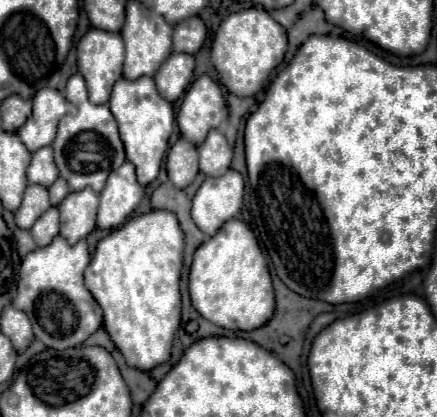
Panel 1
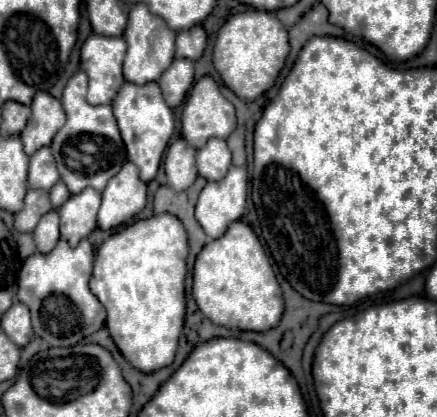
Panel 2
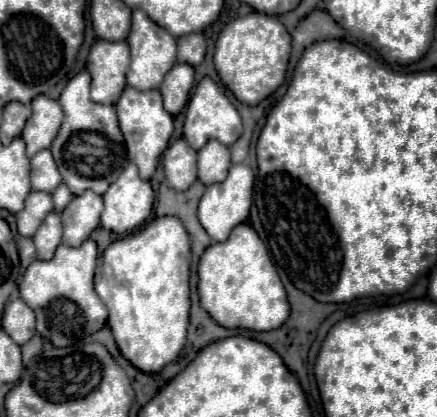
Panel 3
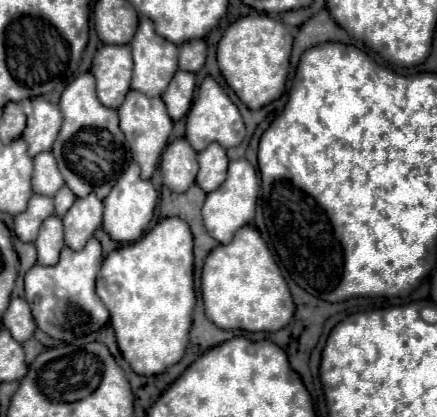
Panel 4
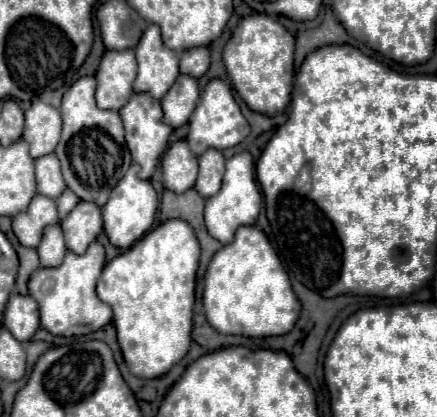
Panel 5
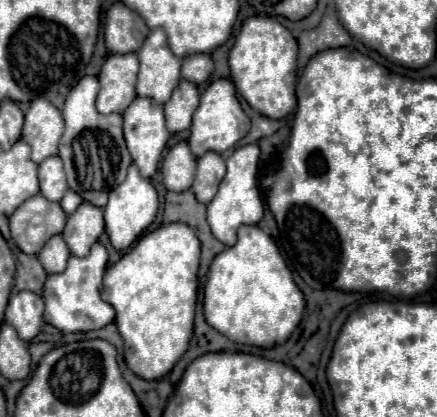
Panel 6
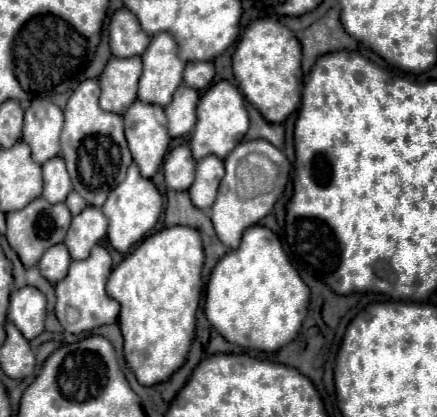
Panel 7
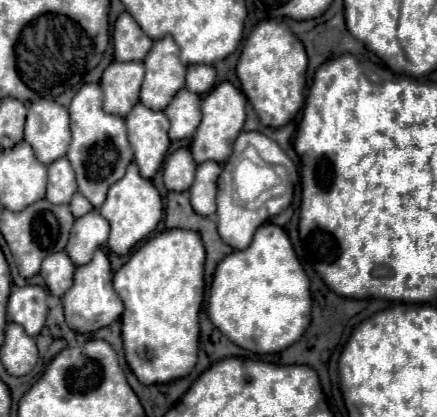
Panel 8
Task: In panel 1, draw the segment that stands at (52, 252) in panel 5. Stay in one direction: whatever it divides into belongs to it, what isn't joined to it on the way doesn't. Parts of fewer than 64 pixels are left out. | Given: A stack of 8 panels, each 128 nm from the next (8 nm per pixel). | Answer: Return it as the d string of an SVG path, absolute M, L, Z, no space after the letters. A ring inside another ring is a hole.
M52 206L48 208L48 212L44 212L36 224L30 230L36 246L48 246L52 242L52 238L58 234L58 210Z

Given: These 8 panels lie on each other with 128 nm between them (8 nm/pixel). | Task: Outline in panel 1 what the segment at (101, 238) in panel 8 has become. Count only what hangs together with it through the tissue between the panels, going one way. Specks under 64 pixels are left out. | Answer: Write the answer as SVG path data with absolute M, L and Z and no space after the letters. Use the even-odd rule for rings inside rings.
M90 188L80 192L70 192L60 210L60 236L64 236L70 244L86 238L96 226L96 210L98 210L98 194Z

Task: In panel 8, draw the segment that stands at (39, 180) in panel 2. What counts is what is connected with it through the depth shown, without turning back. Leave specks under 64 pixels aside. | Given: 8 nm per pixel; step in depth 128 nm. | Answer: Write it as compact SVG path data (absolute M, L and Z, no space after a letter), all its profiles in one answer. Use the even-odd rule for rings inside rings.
M60 158L48 164L46 198L52 200L52 204L68 204L74 192L76 192L76 178L72 166L68 164L68 158Z

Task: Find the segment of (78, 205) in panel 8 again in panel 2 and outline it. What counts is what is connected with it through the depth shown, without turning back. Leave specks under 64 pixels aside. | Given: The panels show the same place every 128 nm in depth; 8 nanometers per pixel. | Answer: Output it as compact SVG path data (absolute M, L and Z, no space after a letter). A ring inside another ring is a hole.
M58 180L58 182L52 186L52 190L50 190L52 208L54 208L54 210L58 210L58 208L60 208L60 204L64 204L64 200L68 200L68 196L70 196L70 192L68 192L66 184L64 184L62 180Z

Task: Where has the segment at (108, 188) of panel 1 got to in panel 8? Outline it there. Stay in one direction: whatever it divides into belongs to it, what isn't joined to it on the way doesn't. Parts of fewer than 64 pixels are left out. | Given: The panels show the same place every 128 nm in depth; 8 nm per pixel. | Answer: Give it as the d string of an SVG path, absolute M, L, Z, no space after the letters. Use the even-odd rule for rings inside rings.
M132 162L126 170L126 176L122 180L118 180L116 184L112 184L112 188L108 190L108 198L100 208L100 214L110 222L110 238L108 238L108 246L114 254L128 254L138 242L142 242L150 232L154 232L154 228L158 226L162 214L164 214L164 206L162 206L162 198L160 192L156 190L156 186L142 178L136 164Z

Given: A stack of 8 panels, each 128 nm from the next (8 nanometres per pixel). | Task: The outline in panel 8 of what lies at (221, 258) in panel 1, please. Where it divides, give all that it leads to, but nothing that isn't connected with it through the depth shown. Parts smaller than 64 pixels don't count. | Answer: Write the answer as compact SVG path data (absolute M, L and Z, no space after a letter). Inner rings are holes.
M262 224L246 250L228 254L214 272L208 318L234 344L256 352L274 354L292 346L310 324L310 278L298 262L286 232L276 224Z

